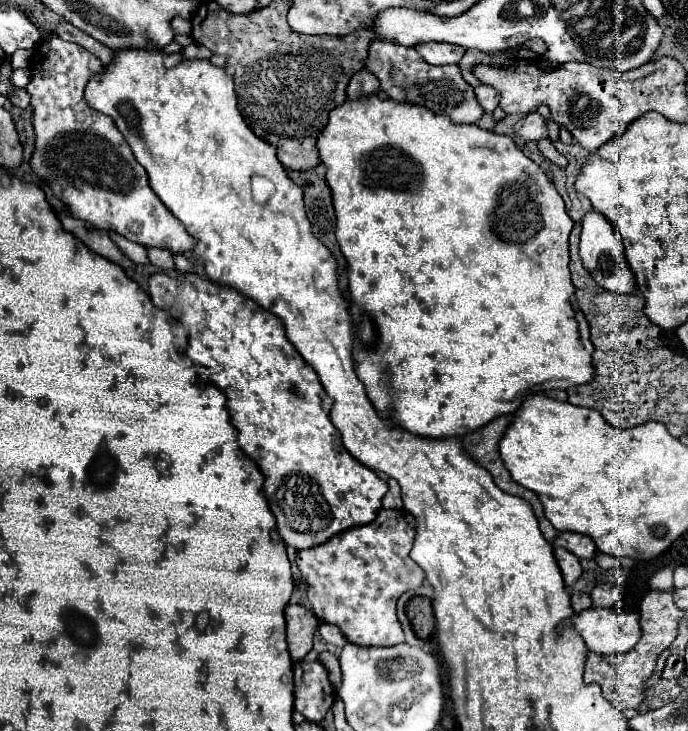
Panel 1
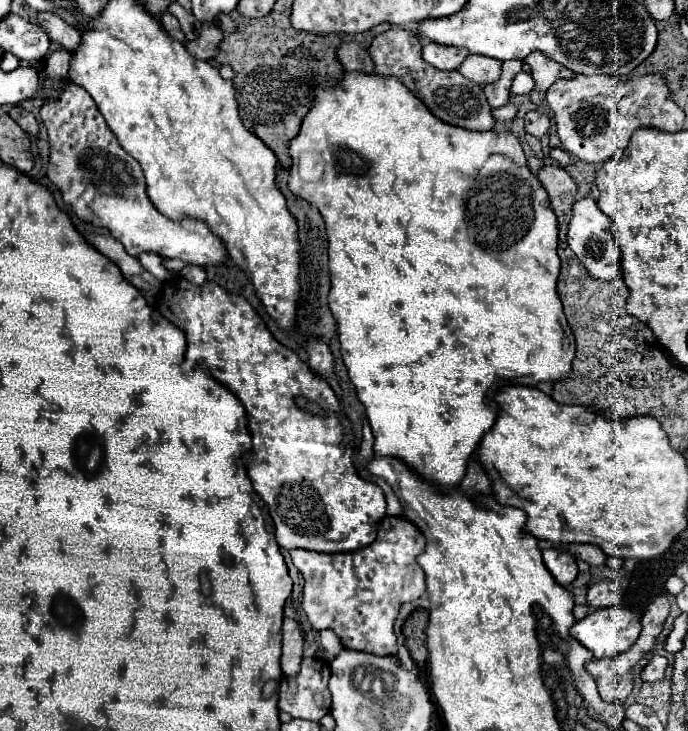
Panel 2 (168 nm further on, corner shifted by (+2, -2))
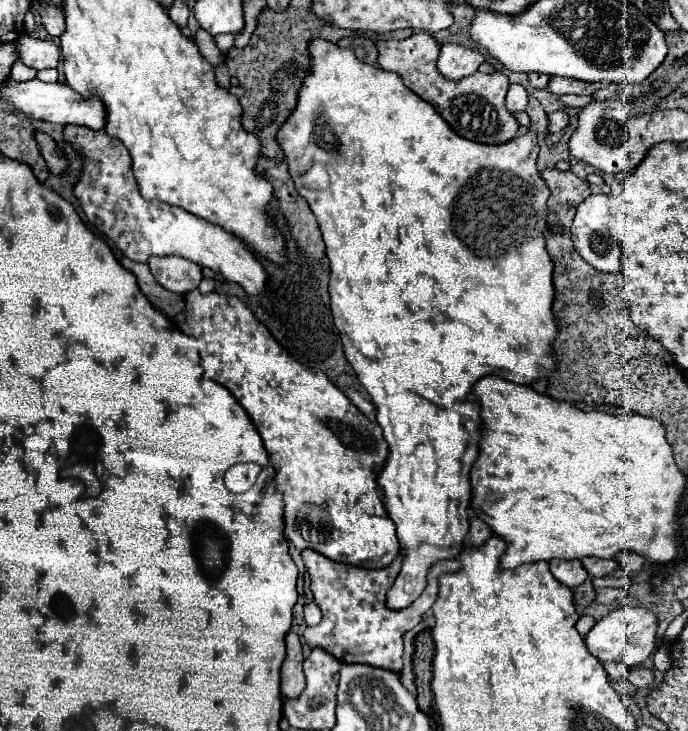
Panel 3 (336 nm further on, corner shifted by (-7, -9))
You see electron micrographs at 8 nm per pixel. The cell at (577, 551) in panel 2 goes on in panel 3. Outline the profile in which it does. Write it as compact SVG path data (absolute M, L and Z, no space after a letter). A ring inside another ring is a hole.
M589 556L589 558L581 558L581 562L583 562L583 566L585 566L585 570L589 572L589 576L609 576L617 566L619 566L619 562L615 560L615 558L609 558L609 560L601 560L601 558L593 558L593 556Z

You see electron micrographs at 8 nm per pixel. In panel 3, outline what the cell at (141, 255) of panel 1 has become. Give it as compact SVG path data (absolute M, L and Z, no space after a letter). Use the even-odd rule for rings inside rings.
M151 256L147 264L155 280L175 294L187 294L203 280L201 266L185 260L183 256Z

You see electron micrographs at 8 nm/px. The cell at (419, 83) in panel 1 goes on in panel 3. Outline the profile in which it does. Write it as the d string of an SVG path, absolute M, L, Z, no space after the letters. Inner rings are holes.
M417 32L405 40L377 40L379 56L377 64L383 70L401 76L403 84L421 96L425 102L437 108L437 112L449 122L449 126L463 138L481 144L503 144L515 138L519 124L515 116L505 108L505 94L509 90L509 80L503 72L483 74L475 72L463 80L447 80L437 70L437 56L441 44L427 32Z

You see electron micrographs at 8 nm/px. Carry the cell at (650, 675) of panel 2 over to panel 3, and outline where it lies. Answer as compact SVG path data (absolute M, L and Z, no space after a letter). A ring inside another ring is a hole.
M629 668L629 676L627 680L635 686L635 688L649 688L653 684L653 670L647 668Z

